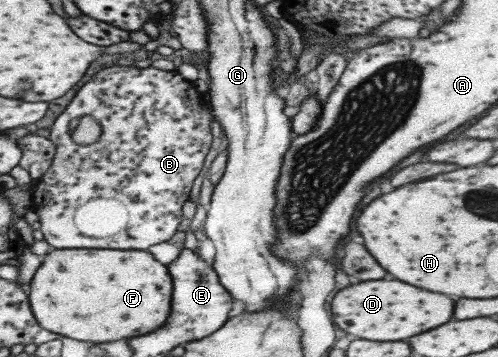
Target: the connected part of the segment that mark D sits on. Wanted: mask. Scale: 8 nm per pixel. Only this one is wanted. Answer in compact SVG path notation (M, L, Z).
M362 281L358 285L344 287L330 301L332 321L346 333L368 341L400 341L422 331L434 329L452 317L452 301L444 295L416 289L412 285L392 281Z

